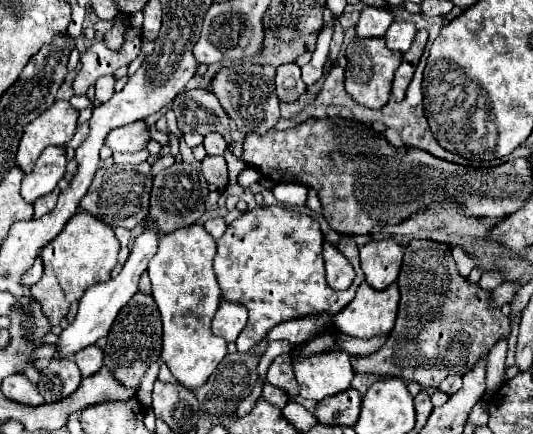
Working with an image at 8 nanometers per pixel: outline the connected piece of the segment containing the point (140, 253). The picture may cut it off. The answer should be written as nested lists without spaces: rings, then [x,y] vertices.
[[[145,226],[145,232],[141,236],[137,236],[135,244],[133,244],[133,250],[123,266],[123,270],[119,272],[117,278],[111,278],[109,282],[103,282],[103,284],[95,284],[93,288],[89,288],[81,302],[79,302],[79,310],[77,310],[77,316],[75,320],[59,334],[57,338],[57,356],[59,358],[71,358],[75,356],[79,350],[83,350],[85,346],[91,346],[95,344],[99,338],[107,336],[107,332],[111,330],[111,324],[117,316],[117,312],[129,302],[129,296],[133,296],[133,292],[137,292],[137,282],[139,282],[139,276],[141,272],[145,272],[149,260],[155,256],[157,252],[157,244],[159,244],[159,230],[155,226]]]

